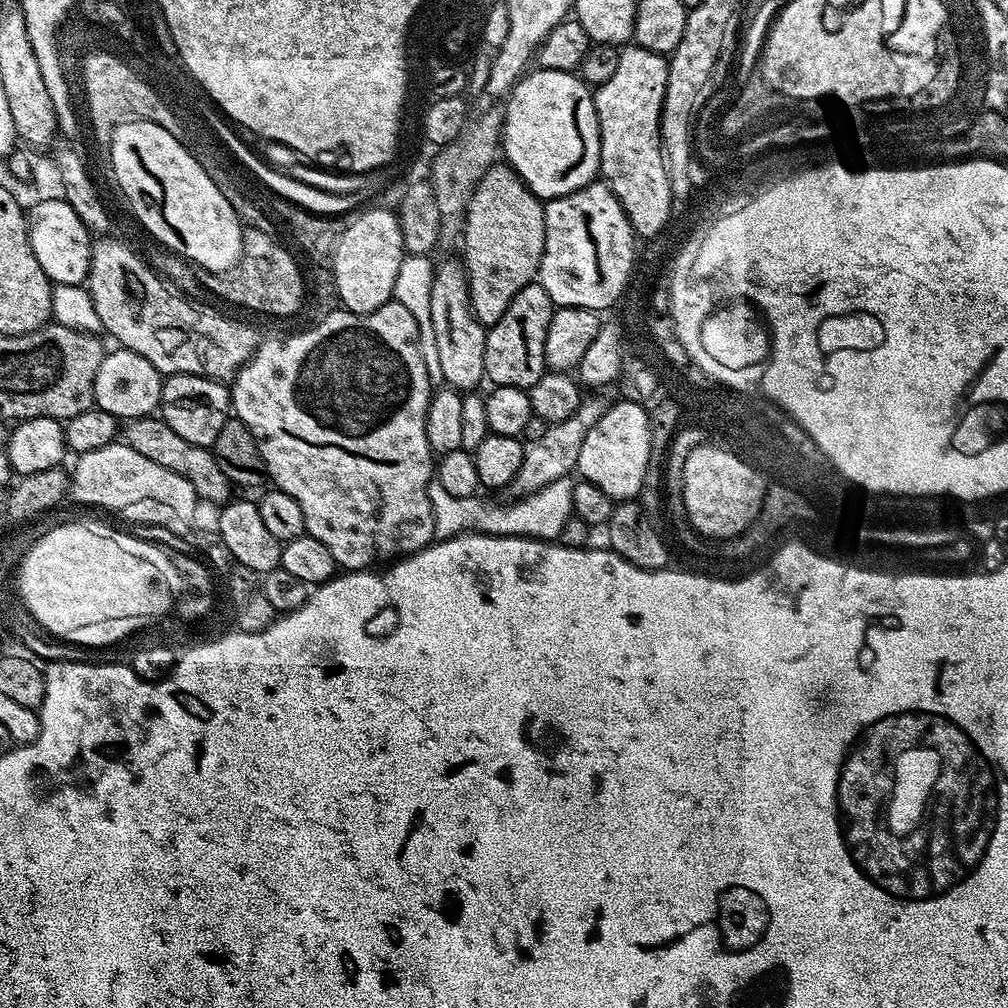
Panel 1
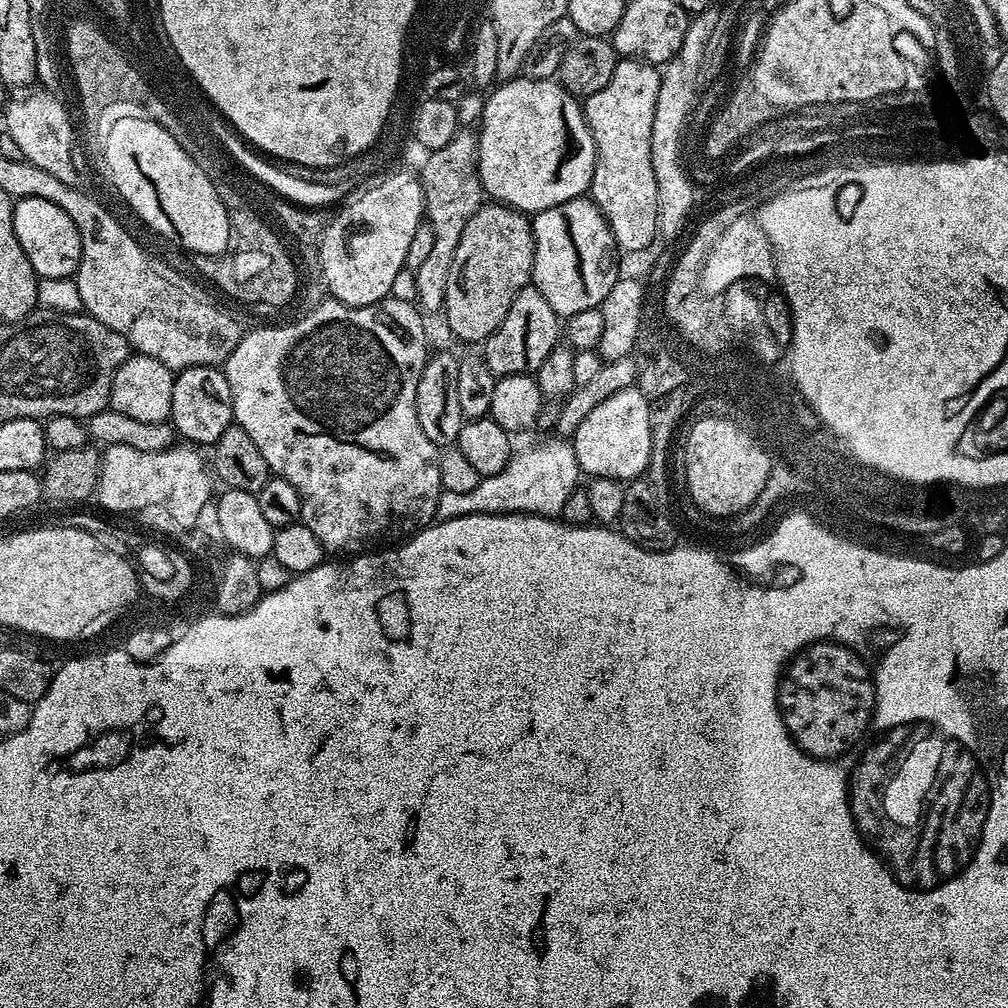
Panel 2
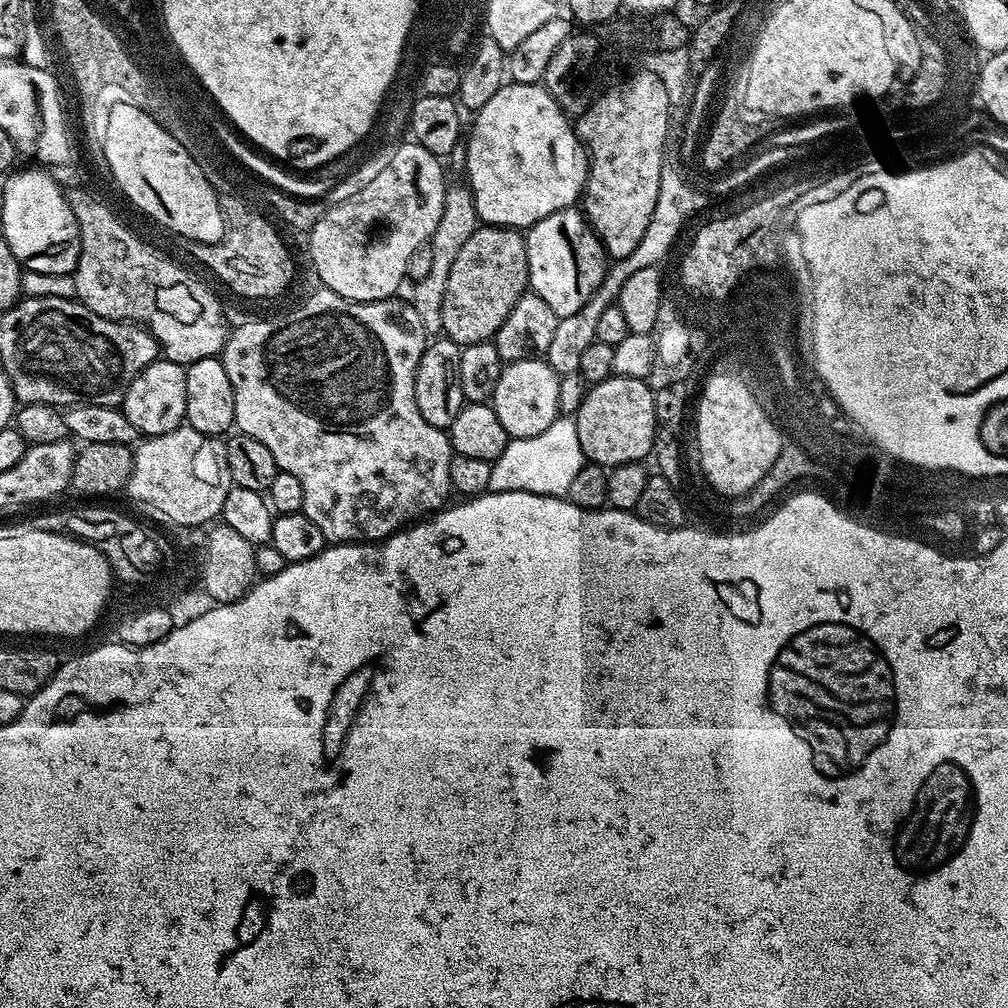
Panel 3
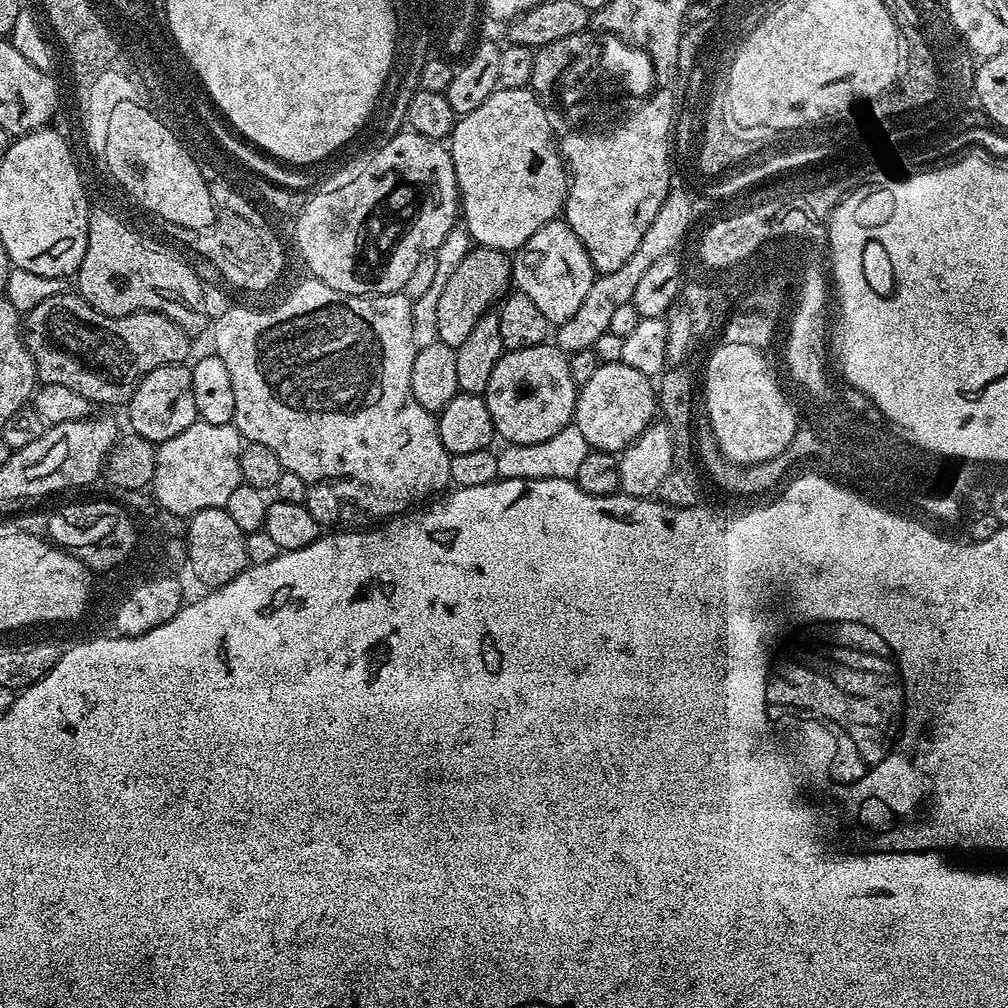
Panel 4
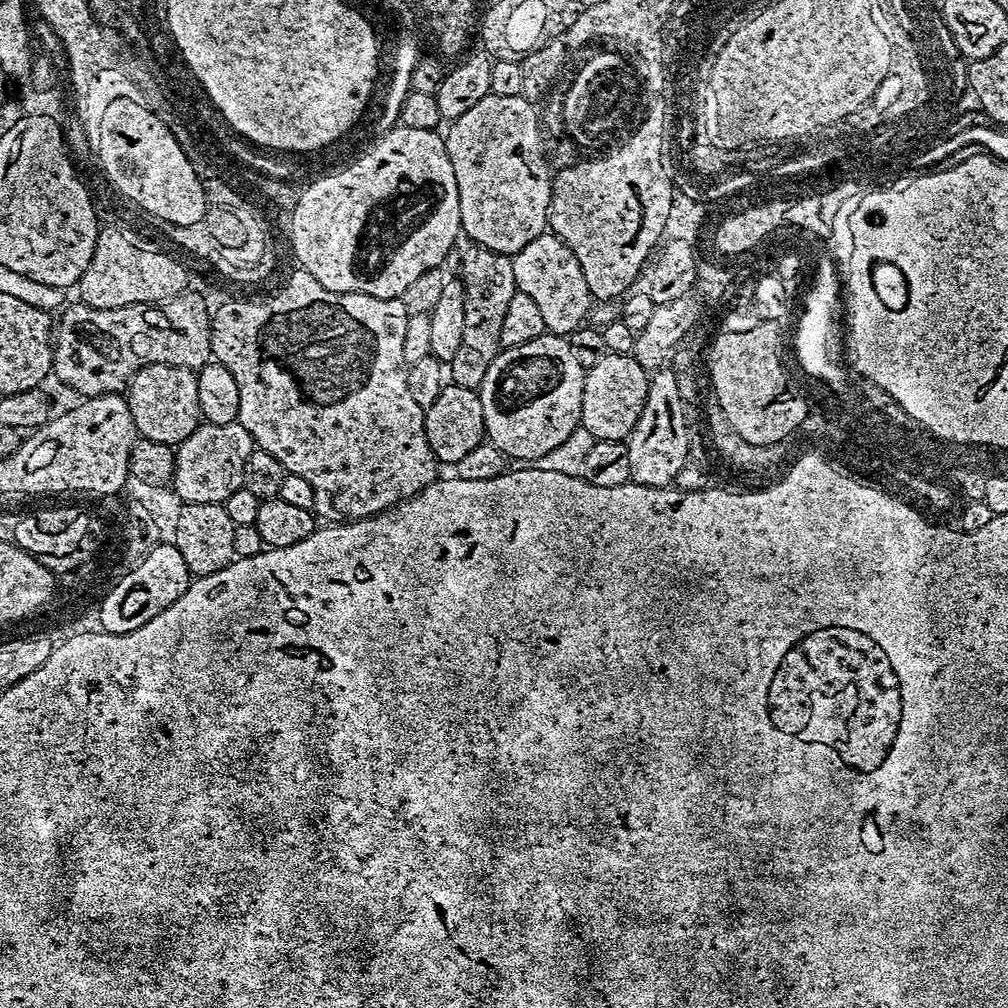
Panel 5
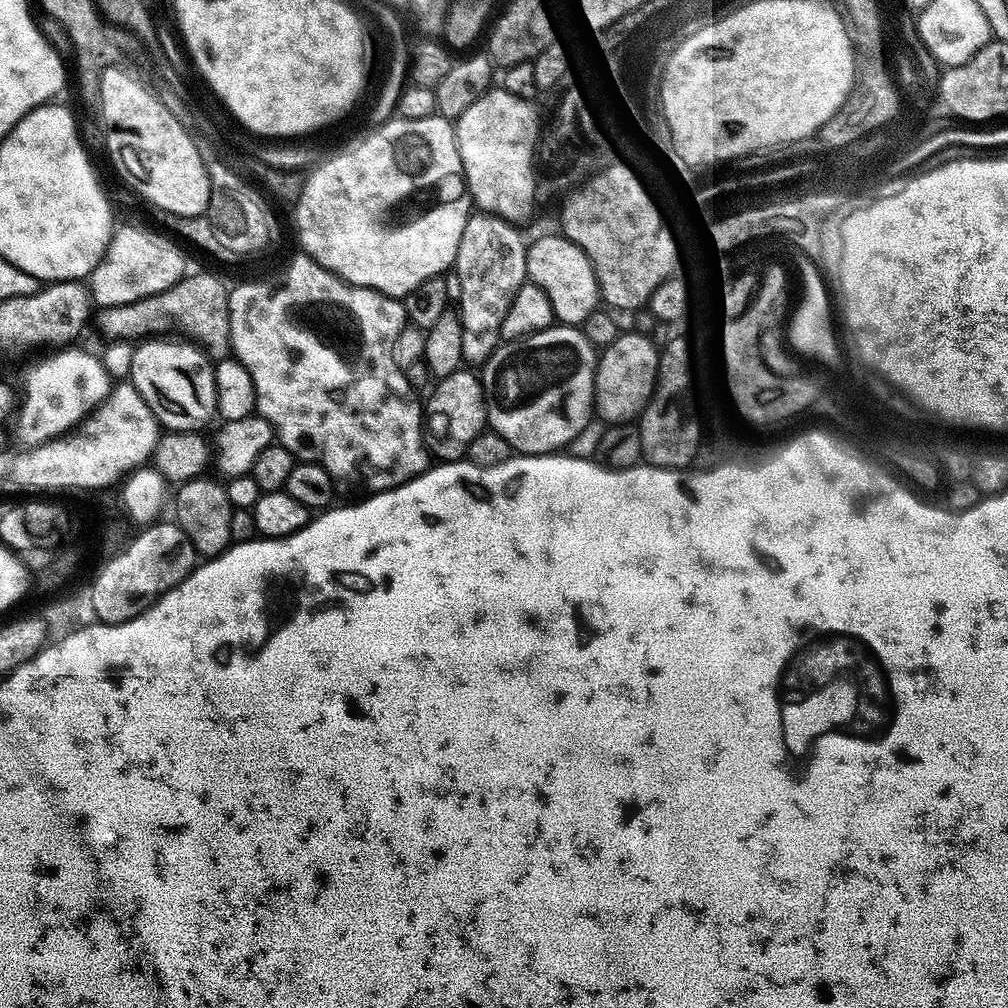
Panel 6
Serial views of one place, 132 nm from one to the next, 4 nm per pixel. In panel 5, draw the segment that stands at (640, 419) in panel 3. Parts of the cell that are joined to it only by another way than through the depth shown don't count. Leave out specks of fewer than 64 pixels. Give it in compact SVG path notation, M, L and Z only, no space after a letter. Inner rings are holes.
M609 351L603 360L598 361L595 368L587 369L582 390L582 414L580 427L590 430L595 440L623 440L627 441L628 434L634 430L638 418L642 414L644 399L648 393L649 377L636 359L629 358L622 353Z

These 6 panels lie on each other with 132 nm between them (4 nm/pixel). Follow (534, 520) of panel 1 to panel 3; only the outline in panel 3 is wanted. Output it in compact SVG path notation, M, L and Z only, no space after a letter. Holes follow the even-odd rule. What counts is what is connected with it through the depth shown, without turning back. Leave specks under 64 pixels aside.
M557 416L556 421L542 434L521 440L509 439L506 450L492 461L489 492L533 492L543 496L567 497L570 481L582 470L586 457L582 442L578 438L575 419L571 416Z

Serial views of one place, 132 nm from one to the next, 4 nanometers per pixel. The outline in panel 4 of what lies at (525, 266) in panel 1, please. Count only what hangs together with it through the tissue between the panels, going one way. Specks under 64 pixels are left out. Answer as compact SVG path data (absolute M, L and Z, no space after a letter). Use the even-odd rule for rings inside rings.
M473 247L472 251L466 254L466 258L458 262L458 270L450 274L446 282L446 290L442 290L442 298L438 298L436 339L446 346L458 349L470 337L472 328L481 323L480 315L492 303L495 305L509 291L511 284L512 260L509 253L500 252L496 248Z

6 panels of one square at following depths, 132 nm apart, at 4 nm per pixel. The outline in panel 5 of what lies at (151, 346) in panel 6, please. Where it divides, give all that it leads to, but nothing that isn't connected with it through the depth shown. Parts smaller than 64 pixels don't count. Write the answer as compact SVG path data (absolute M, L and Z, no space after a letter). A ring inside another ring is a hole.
M147 364L128 385L126 399L137 433L150 442L178 446L183 440L190 438L190 434L194 434L194 430L202 422L196 372L190 368Z

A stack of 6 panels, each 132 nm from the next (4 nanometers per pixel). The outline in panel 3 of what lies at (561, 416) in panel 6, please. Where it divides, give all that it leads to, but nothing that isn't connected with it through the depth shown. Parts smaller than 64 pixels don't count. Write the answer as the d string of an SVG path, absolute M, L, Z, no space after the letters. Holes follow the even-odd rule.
M547 359L519 360L513 364L503 365L490 403L494 414L498 414L498 422L502 422L502 430L506 430L509 438L514 440L534 438L534 434L542 434L546 426L556 421L557 416L560 415L558 410L559 385L560 377L548 365Z

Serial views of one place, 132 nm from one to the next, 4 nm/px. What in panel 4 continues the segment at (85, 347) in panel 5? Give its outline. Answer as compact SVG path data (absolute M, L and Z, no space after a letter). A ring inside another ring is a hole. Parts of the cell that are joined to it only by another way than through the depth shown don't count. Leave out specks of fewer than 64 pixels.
M40 304L34 310L30 310L22 320L22 335L24 345L36 361L36 370L39 379L45 384L57 384L58 386L70 386L74 394L82 394L82 398L91 400L93 405L120 404L127 405L132 398L132 390L140 383L143 374L136 372L136 376L116 376L116 372L109 369L108 364L100 360L88 360L84 352L76 352L76 348L63 346L54 342L47 331L36 332L36 320L47 321L50 309L47 304Z

